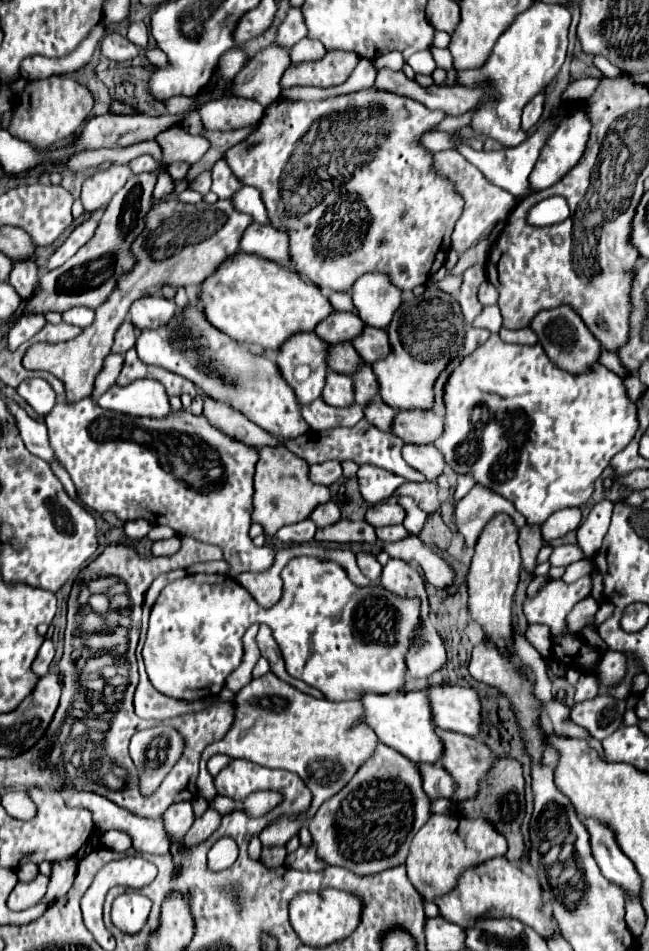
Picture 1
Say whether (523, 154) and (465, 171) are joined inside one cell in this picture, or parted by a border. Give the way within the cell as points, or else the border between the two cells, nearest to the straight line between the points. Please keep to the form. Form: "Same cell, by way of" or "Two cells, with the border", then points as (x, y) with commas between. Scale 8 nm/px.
Two cells, with the border (455, 146), (472, 165), (478, 167), (486, 179), (511, 193), (515, 200), (518, 201)

